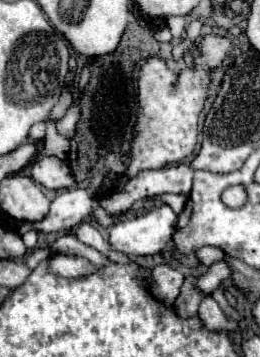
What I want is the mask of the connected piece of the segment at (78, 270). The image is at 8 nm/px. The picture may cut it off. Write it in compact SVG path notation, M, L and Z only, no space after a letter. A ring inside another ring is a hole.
M53 255L49 271L61 277L83 277L95 271L95 265L91 265L83 257L65 257L65 255Z

